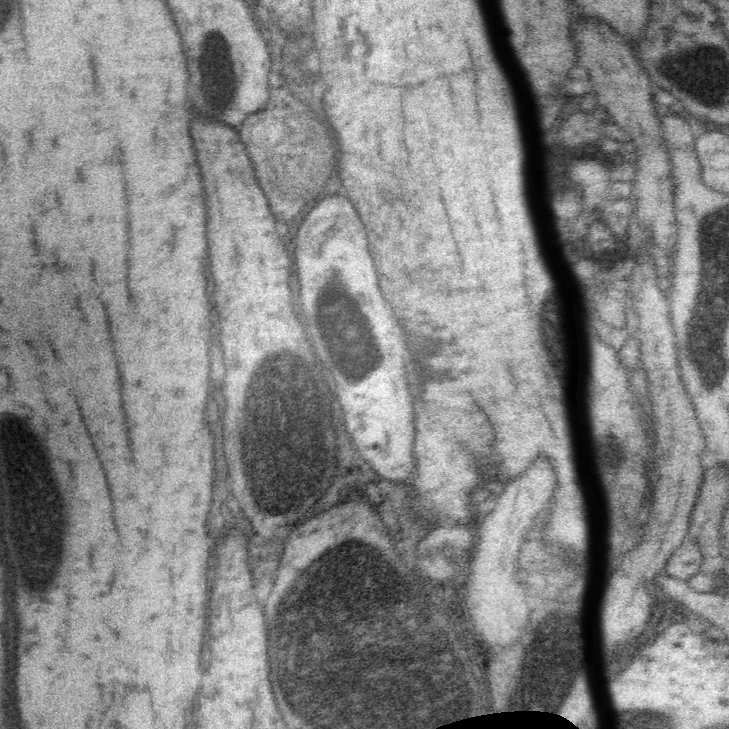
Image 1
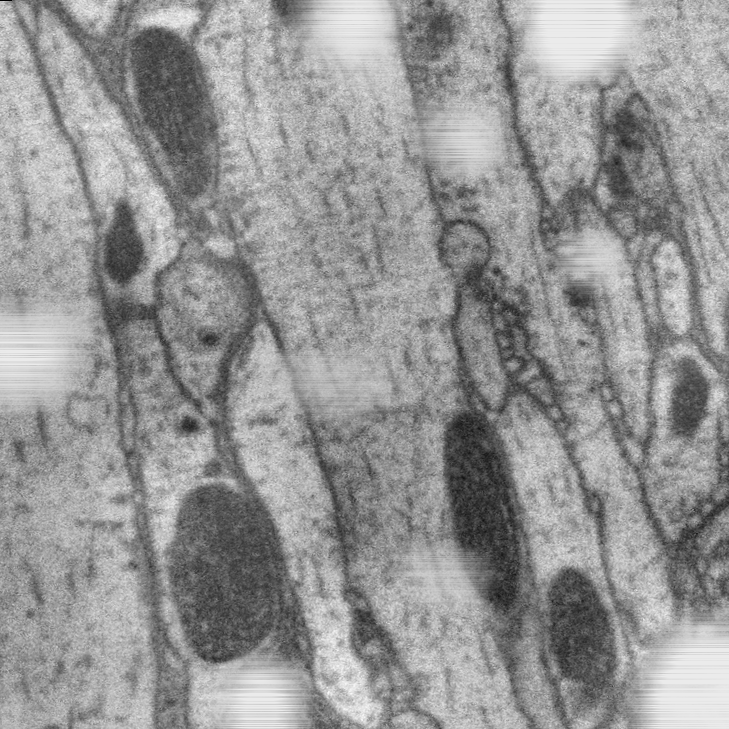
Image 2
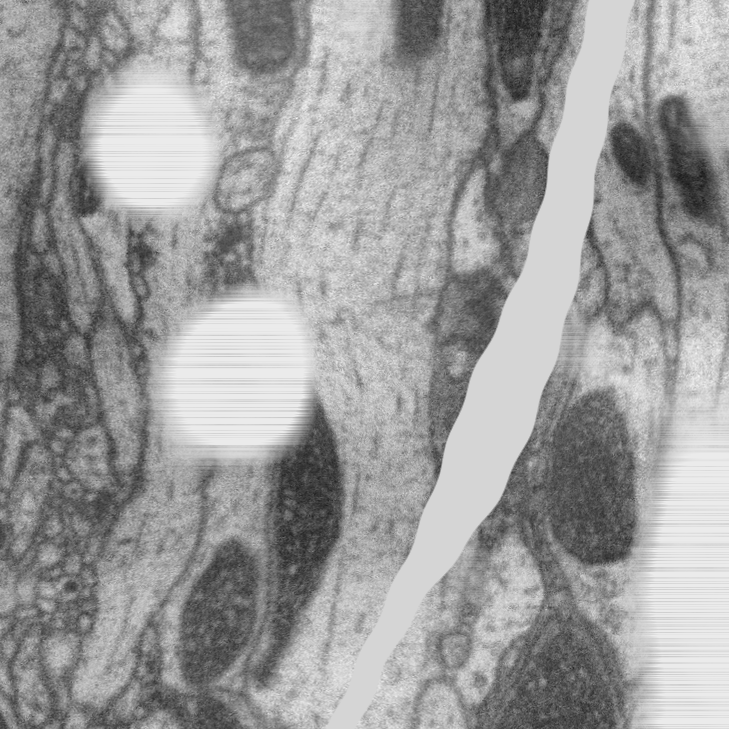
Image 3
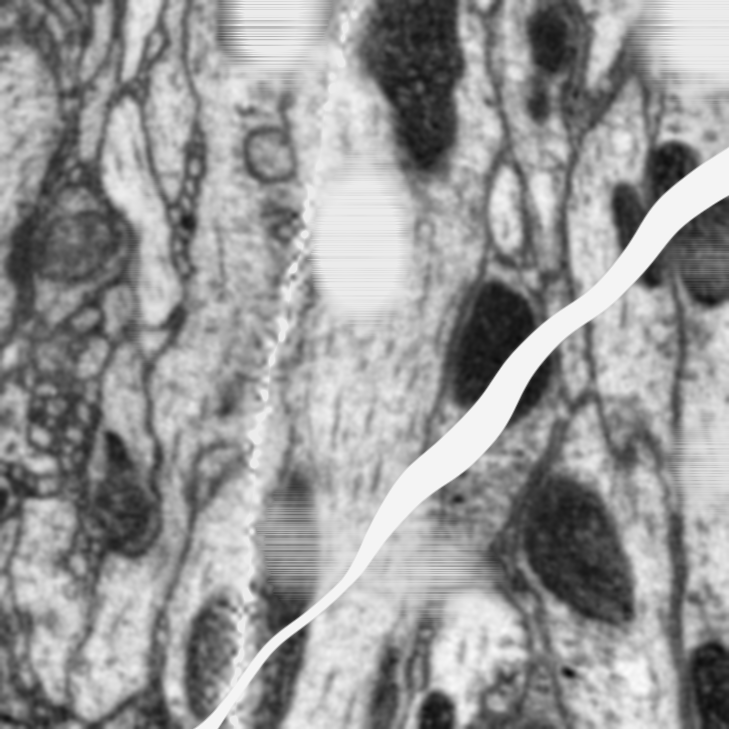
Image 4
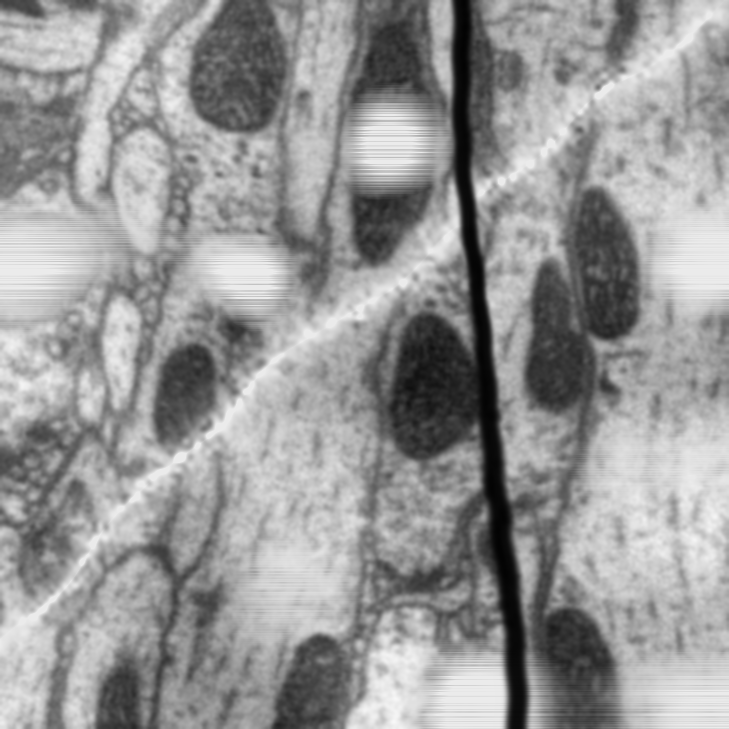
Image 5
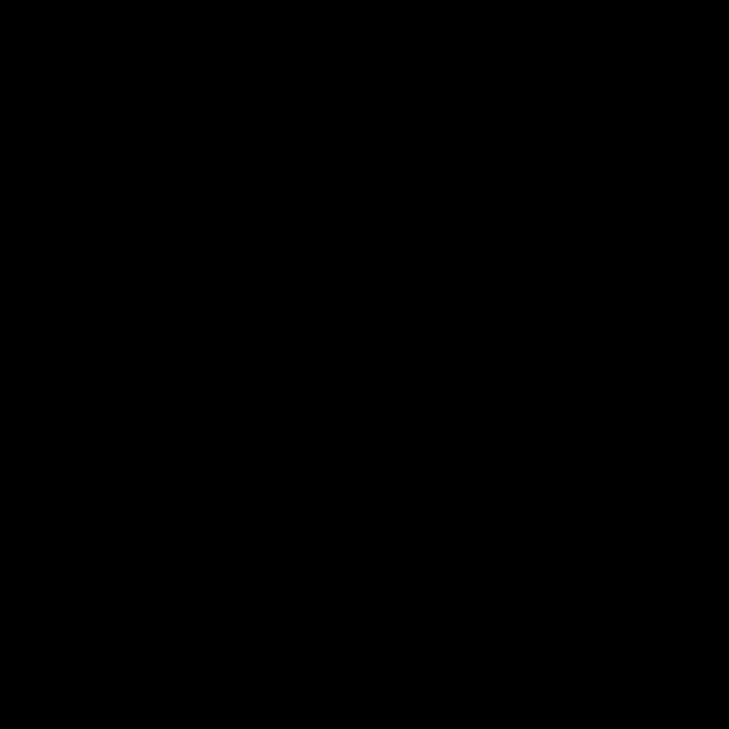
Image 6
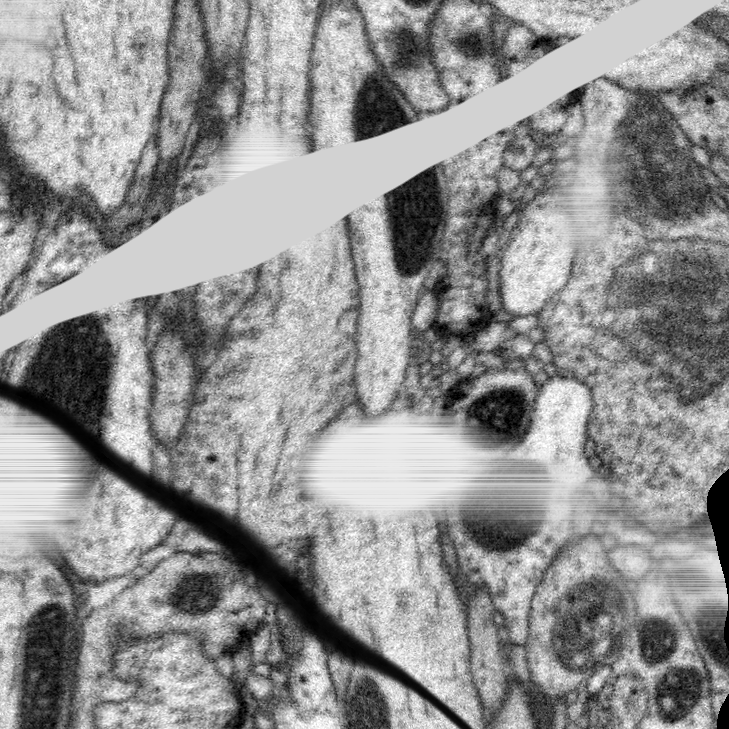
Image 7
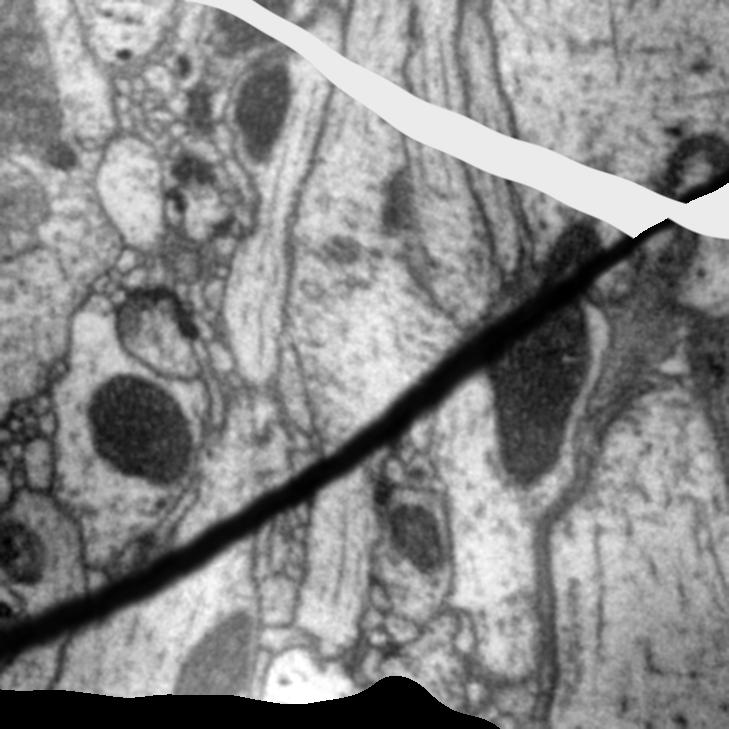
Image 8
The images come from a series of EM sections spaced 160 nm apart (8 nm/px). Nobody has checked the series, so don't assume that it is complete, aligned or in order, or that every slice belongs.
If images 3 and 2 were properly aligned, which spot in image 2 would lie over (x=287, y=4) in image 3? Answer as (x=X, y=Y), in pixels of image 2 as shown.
(x=417, y=78)

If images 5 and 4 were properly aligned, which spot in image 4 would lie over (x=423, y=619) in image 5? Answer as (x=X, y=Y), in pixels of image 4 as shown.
(x=492, y=614)

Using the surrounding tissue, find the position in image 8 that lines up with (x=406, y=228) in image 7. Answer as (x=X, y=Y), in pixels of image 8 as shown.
(x=265, y=124)

